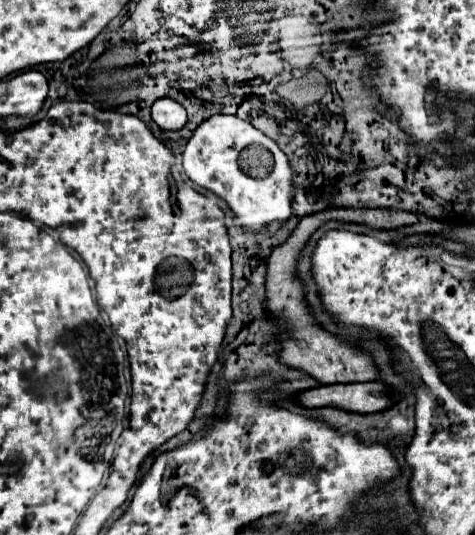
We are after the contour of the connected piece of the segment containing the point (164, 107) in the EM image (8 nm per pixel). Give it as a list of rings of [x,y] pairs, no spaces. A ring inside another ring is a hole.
[[[173,99],[155,101],[151,107],[151,117],[163,131],[179,131],[187,123],[185,109]]]

